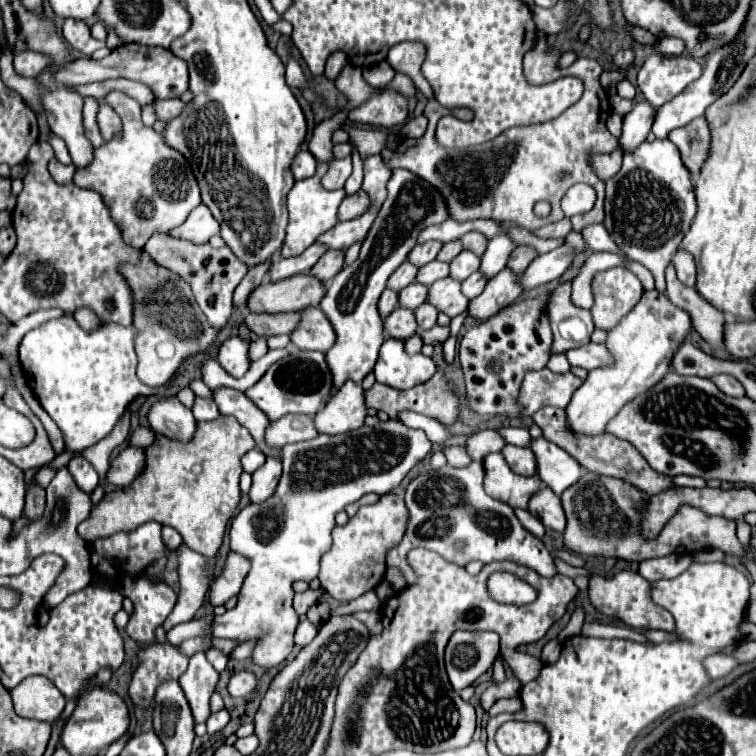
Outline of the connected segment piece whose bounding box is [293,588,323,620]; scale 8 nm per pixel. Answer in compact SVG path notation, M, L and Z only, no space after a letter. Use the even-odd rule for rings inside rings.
M309 588L304 593L296 593L294 595L293 607L300 620L306 617L306 611L311 607L312 603L314 602L315 596L319 597L322 591L322 588L319 588L318 590Z

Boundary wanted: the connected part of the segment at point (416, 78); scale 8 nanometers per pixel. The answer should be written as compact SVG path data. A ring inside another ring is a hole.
M404 41L400 45L394 45L390 51L388 51L388 57L386 61L390 63L390 67L394 71L400 71L400 73L406 73L412 77L414 85L424 93L426 99L434 99L434 93L428 85L428 81L422 77L420 73L420 65L424 61L424 45L420 43L414 43L414 41Z

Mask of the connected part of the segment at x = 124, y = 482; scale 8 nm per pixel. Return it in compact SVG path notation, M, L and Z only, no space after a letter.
M126 447L110 465L108 481L116 487L130 487L136 477L144 471L146 451L144 447Z

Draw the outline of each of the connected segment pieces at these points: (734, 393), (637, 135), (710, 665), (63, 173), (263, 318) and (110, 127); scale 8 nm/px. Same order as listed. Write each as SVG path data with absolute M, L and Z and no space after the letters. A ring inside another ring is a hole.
M714 375L714 377L710 377L710 381L716 383L716 387L730 397L744 397L744 387L732 375Z
M646 99L634 103L632 111L624 117L624 127L622 127L622 137L620 137L624 151L632 151L646 139L654 123L654 117L656 117L656 109L652 107L652 103L648 103Z
M718 653L718 655L710 655L704 659L704 667L706 671L710 673L712 679L720 679L720 677L726 677L728 673L732 673L736 667L740 665L738 659L734 659L732 655L724 655L724 653Z
M50 161L50 163L48 163L48 171L50 171L52 179L54 179L56 183L60 183L60 185L72 183L72 177L74 177L75 170L76 167L73 164L64 165L58 163L58 161Z
M300 311L296 313L248 313L246 315L246 325L250 327L250 331L254 331L256 335L282 335L282 333L292 333L296 323L300 323Z
M100 101L98 125L100 125L100 131L102 131L104 141L110 141L110 139L113 139L115 136L122 135L120 117L115 113L114 109L106 103L106 101Z

